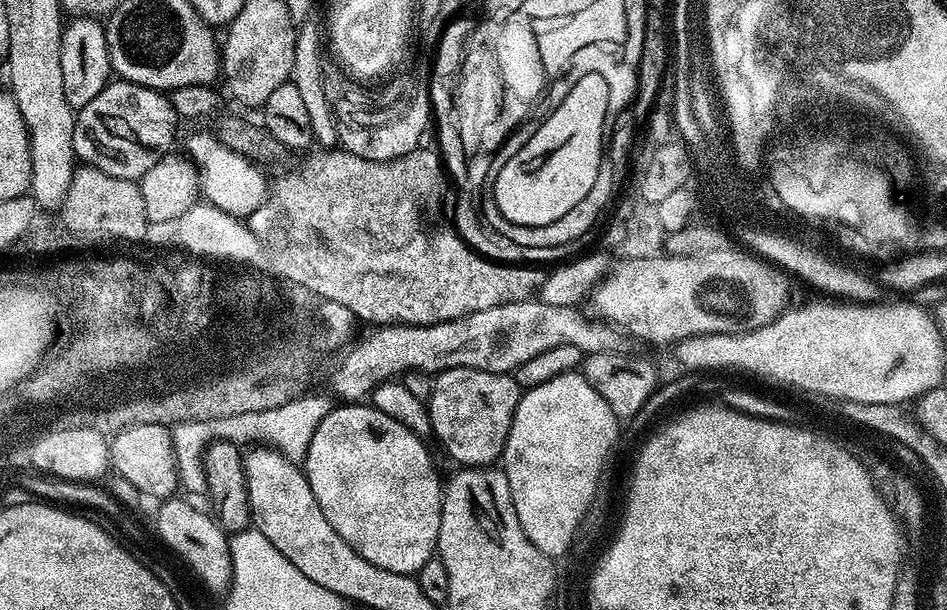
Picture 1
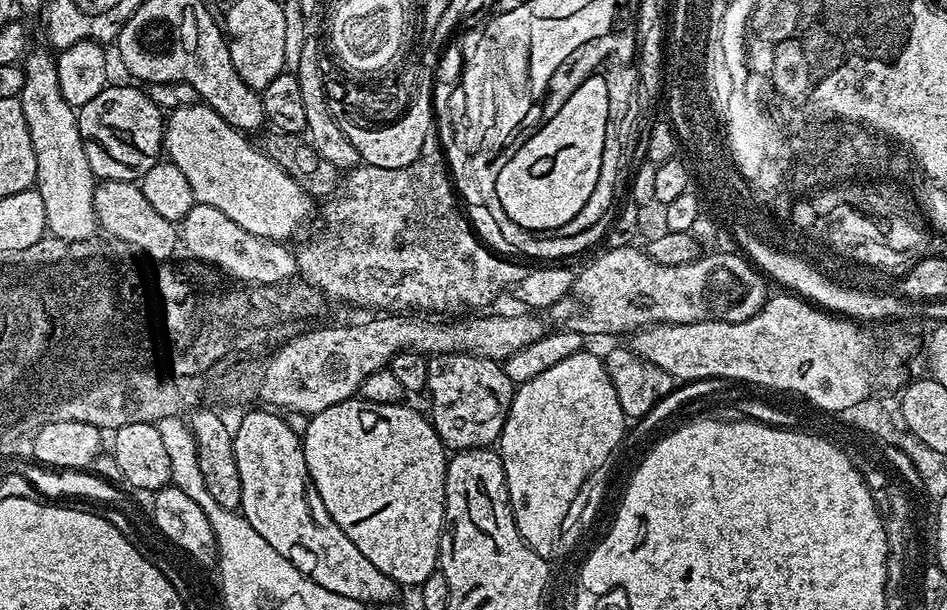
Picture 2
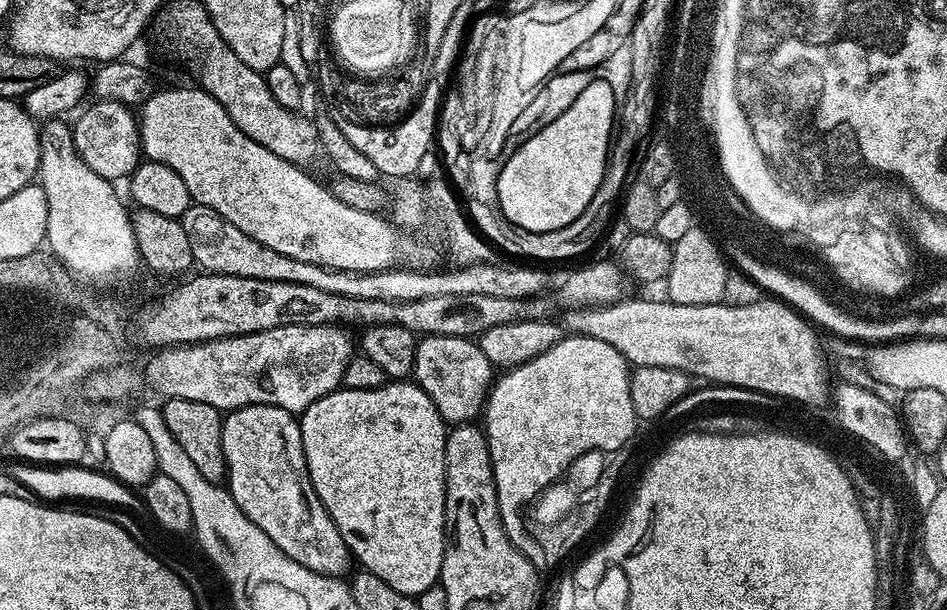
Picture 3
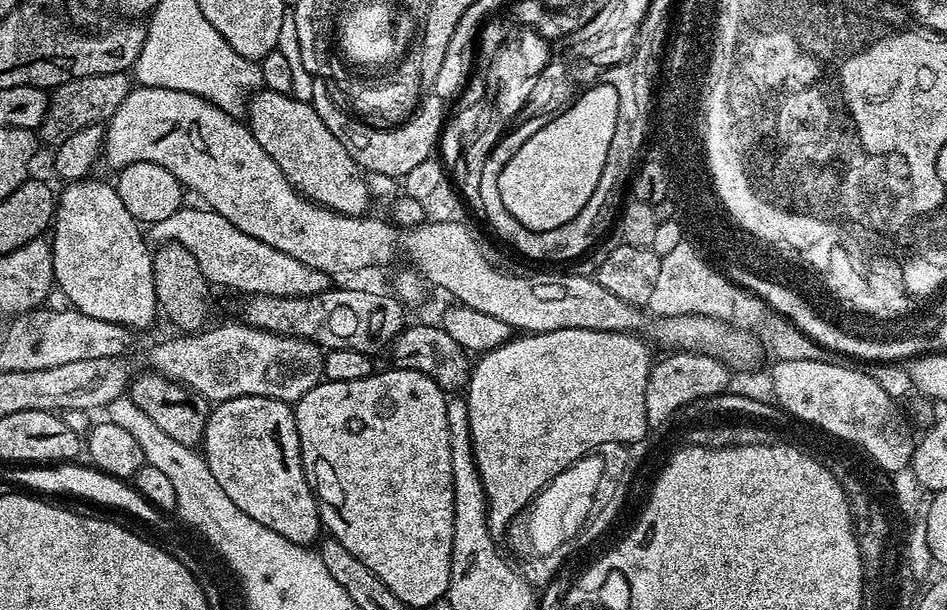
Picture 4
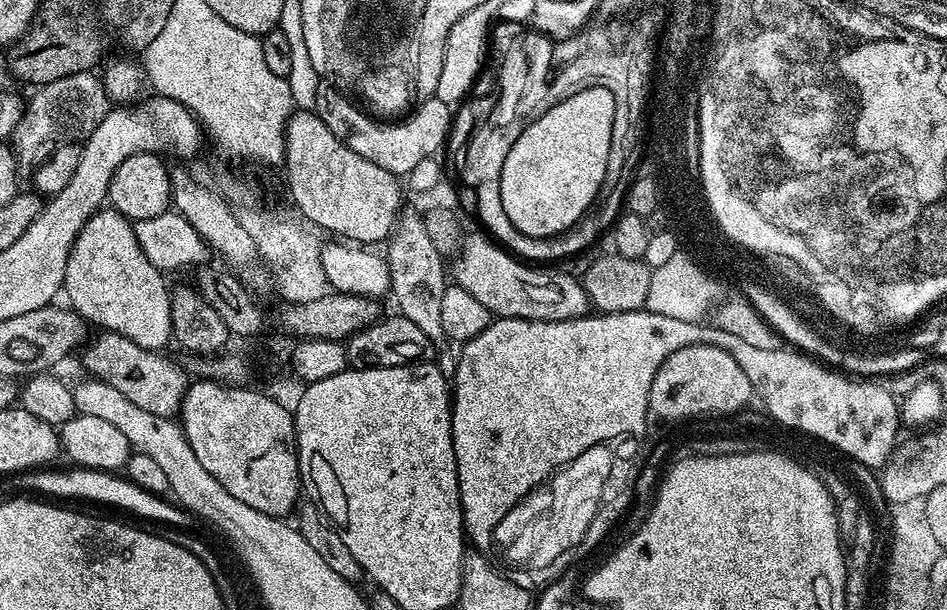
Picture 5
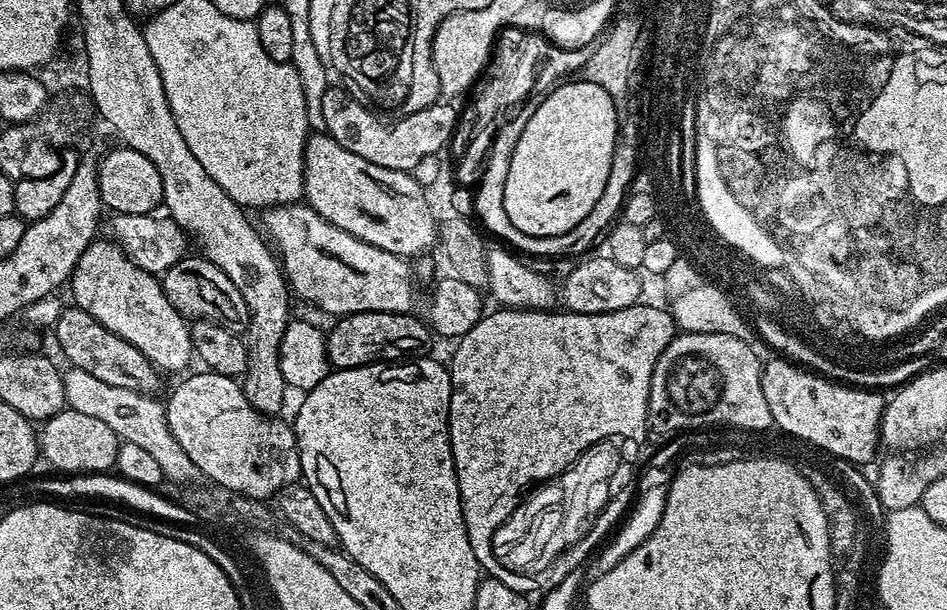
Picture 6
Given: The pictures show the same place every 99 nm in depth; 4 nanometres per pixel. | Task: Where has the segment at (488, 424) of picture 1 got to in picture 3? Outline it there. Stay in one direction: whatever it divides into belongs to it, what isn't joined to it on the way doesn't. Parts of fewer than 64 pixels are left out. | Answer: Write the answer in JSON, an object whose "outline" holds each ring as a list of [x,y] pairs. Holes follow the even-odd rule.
{"outline":[[[424,336],[416,345],[416,361],[414,362],[414,380],[435,402],[436,409],[445,425],[473,423],[483,413],[488,403],[488,393],[494,383],[494,365],[482,354],[479,343],[467,336]]]}

